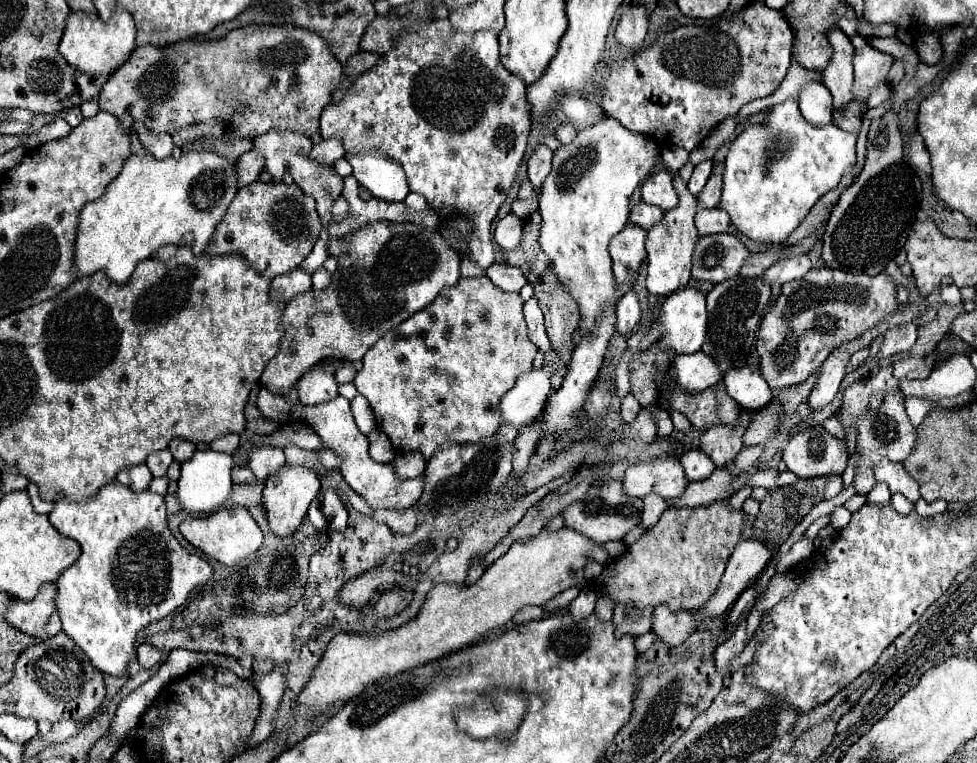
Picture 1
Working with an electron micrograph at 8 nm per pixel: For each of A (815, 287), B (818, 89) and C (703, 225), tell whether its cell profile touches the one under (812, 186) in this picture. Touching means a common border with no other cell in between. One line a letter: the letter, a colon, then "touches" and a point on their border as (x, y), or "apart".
A: apart
B: touches (807, 120)
C: touches (727, 214)

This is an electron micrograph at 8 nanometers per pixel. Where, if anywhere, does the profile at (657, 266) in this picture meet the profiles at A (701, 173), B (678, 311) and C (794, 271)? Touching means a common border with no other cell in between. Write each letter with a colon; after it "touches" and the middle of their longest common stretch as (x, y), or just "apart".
A: touches (689, 190)
B: touches (676, 289)
C: apart

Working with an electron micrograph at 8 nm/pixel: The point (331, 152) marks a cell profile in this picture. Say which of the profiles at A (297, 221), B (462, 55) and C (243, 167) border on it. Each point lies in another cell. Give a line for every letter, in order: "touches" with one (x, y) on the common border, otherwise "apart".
A: apart
B: touches (339, 139)
C: apart

